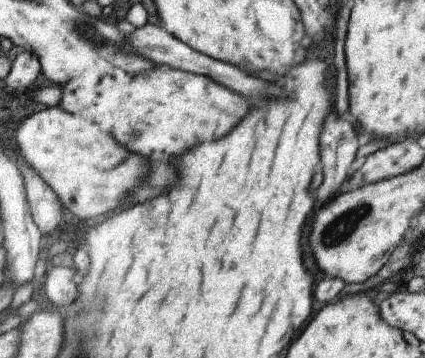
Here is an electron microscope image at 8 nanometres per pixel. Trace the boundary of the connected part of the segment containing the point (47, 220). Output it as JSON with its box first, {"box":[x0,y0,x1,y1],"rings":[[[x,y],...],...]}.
{"box":[16,155,64,237],"rings":[[[20,155],[16,162],[25,177],[29,204],[33,211],[34,221],[37,222],[38,227],[45,235],[51,237],[54,235],[54,229],[60,225],[60,219],[62,219],[62,207],[64,207],[64,205],[60,201],[56,191],[52,189],[52,186],[38,173],[38,171],[36,171],[36,169],[34,169],[33,165],[30,165],[26,161],[24,156]]]}

